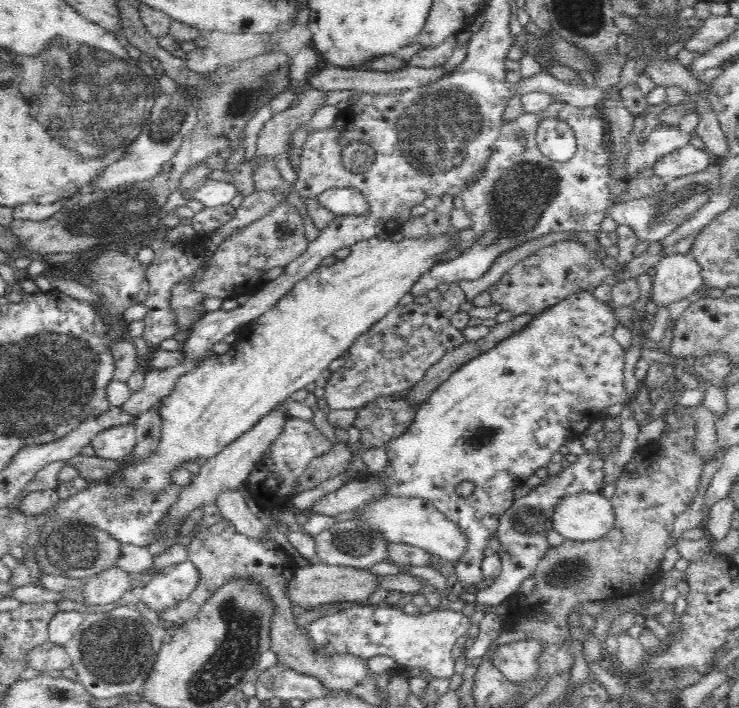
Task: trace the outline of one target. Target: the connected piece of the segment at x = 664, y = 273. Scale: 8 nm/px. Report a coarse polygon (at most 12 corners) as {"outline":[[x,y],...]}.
{"outline":[[692,250],[666,254],[652,271],[658,306],[688,298],[702,284]]}

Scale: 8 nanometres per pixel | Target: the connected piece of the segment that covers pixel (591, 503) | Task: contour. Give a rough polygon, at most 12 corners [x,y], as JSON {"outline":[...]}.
{"outline":[[601,491],[561,496],[552,530],[565,540],[600,540],[612,528]]}

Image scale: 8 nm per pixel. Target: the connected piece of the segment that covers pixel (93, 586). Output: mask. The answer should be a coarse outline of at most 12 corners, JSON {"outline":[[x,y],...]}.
{"outline":[[119,565],[87,580],[88,605],[118,601],[137,574]]}

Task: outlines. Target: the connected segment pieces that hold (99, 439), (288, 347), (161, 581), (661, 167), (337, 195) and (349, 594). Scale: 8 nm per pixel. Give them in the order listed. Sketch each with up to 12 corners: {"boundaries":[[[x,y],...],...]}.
{"boundaries":[[[134,425],[103,430],[89,443],[100,458],[127,460]],[[460,229],[320,265],[162,400],[159,489],[346,356]],[[189,560],[166,568],[143,588],[141,602],[157,615],[196,589]],[[688,143],[662,157],[653,172],[671,179],[720,159]],[[331,188],[321,196],[334,217],[370,213],[356,188]],[[318,562],[284,586],[292,607],[362,604],[376,591],[368,570]]]}

